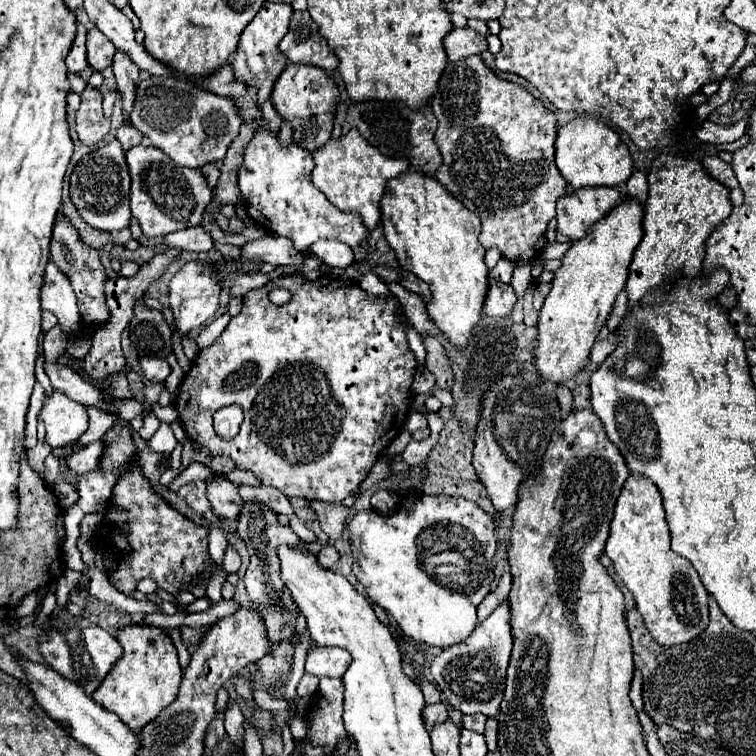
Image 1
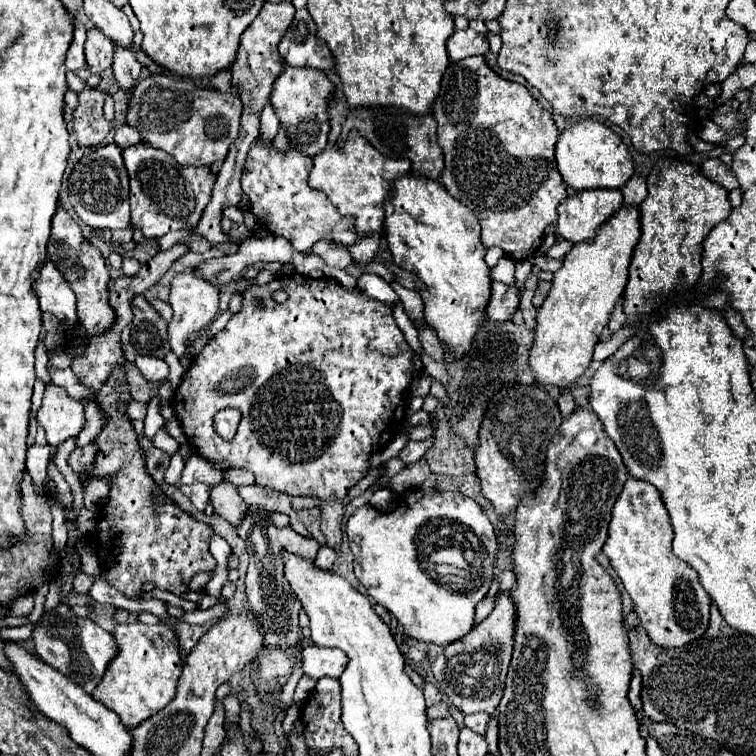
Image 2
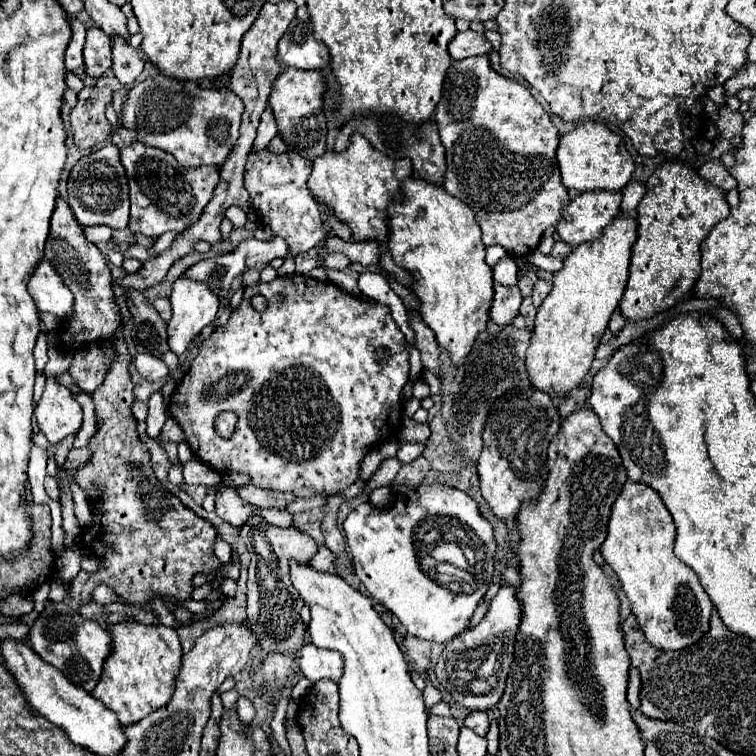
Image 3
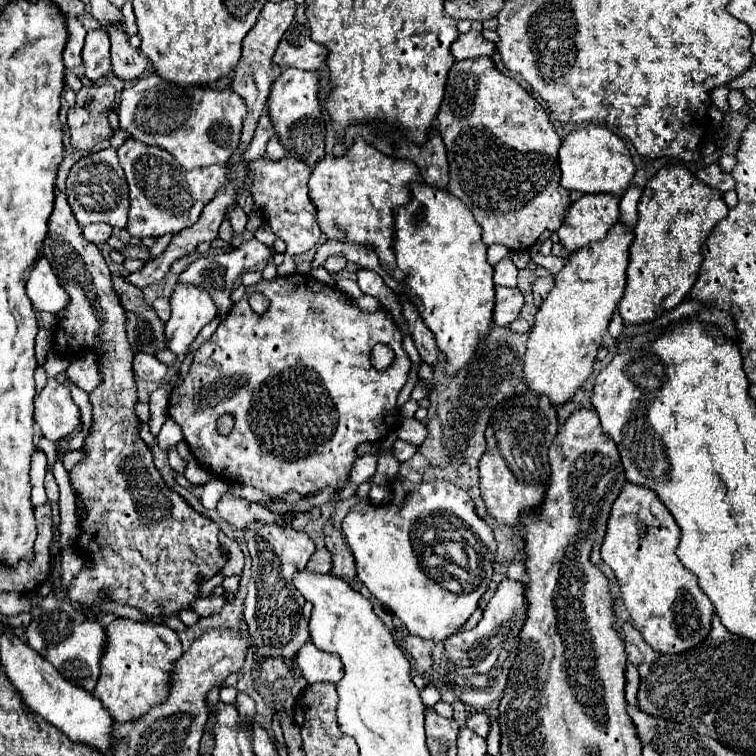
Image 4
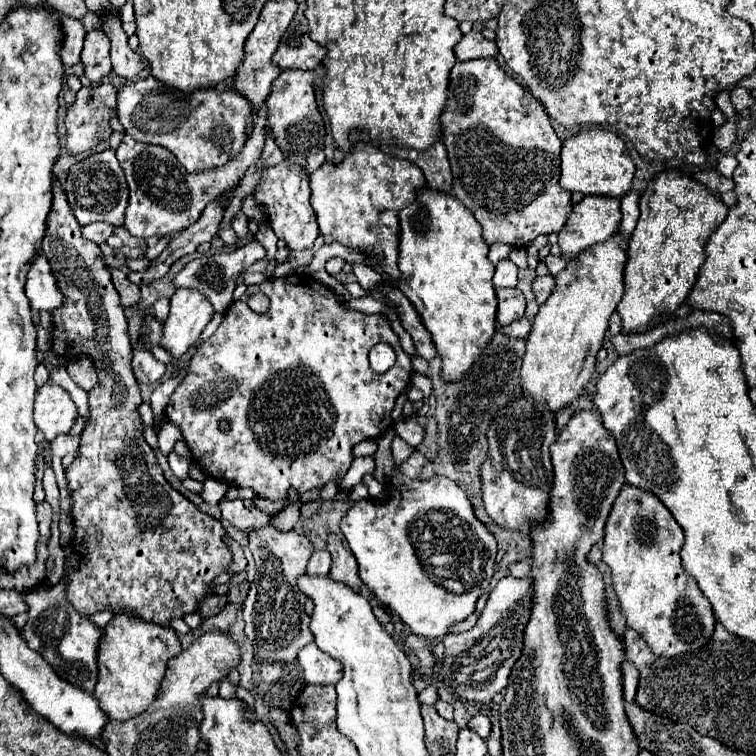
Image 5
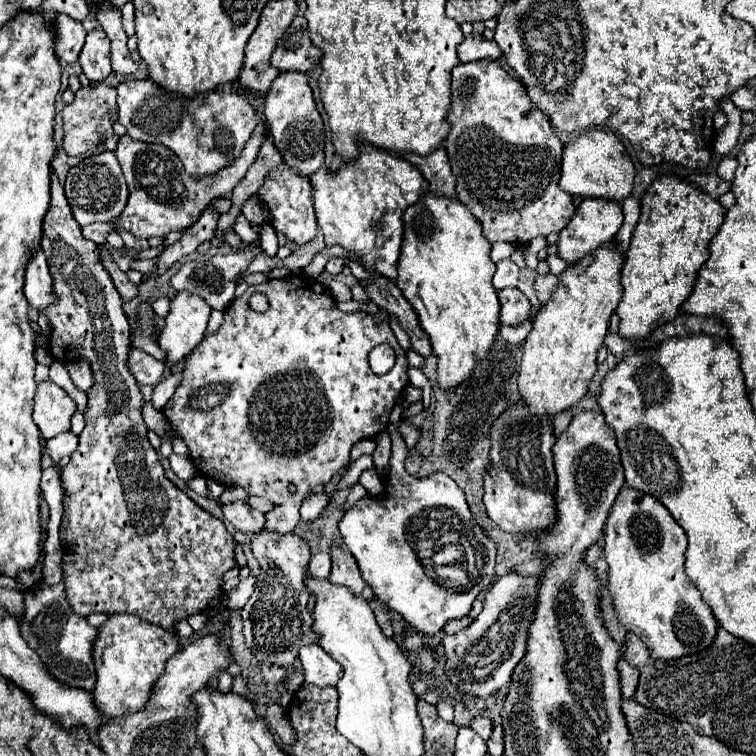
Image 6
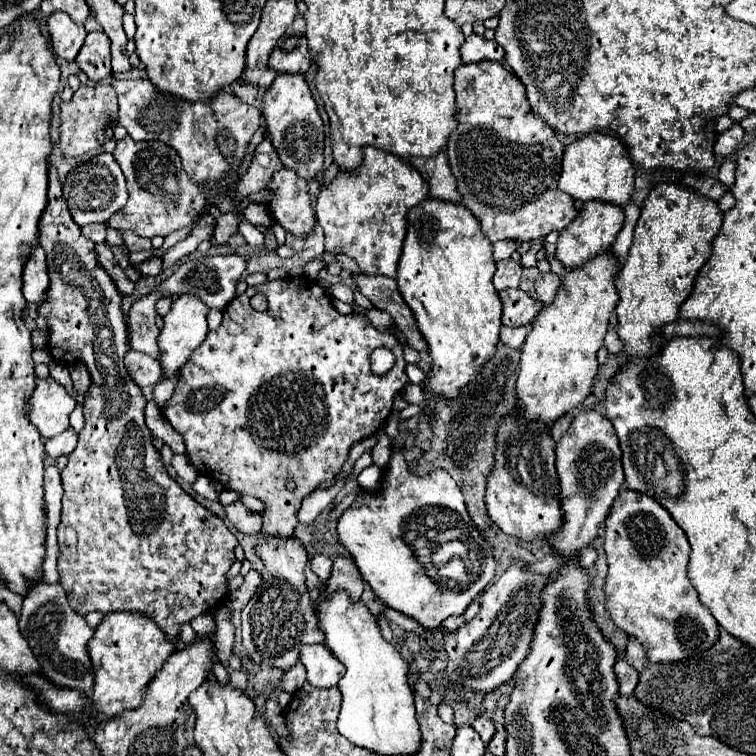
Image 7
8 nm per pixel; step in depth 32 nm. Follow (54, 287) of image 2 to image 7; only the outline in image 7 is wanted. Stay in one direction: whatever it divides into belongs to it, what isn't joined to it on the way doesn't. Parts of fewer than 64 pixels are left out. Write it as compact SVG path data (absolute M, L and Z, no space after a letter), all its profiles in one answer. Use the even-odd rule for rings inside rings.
M32 246L32 254L24 264L22 280L24 280L22 292L28 304L42 302L44 292L48 288L48 270L46 270L46 258L42 246Z

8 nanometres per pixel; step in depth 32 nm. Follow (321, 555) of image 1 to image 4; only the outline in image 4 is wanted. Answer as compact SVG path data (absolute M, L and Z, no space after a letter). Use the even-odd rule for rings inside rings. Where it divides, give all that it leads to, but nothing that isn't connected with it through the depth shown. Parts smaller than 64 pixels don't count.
M326 548L322 550L316 550L306 566L306 570L314 572L314 574L328 574L332 568L332 558L330 558L330 552Z

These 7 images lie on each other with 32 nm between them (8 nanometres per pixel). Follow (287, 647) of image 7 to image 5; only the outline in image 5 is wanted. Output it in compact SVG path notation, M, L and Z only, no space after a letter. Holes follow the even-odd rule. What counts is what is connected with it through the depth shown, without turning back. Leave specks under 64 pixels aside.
M264 526L252 530L248 536L248 546L256 560L258 574L250 586L250 598L244 602L242 616L246 622L246 638L254 646L258 660L272 660L290 666L302 646L314 642L310 632L310 616L304 610L306 594L298 588L298 578L306 574L306 564L312 556L312 546L306 536L290 532L280 532L276 528Z

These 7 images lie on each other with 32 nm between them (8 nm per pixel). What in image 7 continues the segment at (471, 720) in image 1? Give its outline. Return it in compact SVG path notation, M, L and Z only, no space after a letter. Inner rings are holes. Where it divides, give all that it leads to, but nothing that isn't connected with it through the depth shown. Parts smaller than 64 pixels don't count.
M478 718L478 720L472 724L472 728L480 734L480 738L482 738L482 742L484 742L484 744L488 744L488 742L492 740L494 732L496 732L494 722L492 722L492 720L488 720L488 718Z

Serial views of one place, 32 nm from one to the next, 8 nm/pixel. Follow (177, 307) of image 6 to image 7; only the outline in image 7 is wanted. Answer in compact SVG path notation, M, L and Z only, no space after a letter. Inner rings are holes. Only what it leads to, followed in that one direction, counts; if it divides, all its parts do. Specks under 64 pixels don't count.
M184 294L172 302L172 310L162 318L164 326L158 336L158 348L160 348L160 364L164 378L176 378L182 370L182 366L190 360L192 352L204 342L208 334L208 324L206 324L206 312L208 306L200 302L200 298L192 294Z

